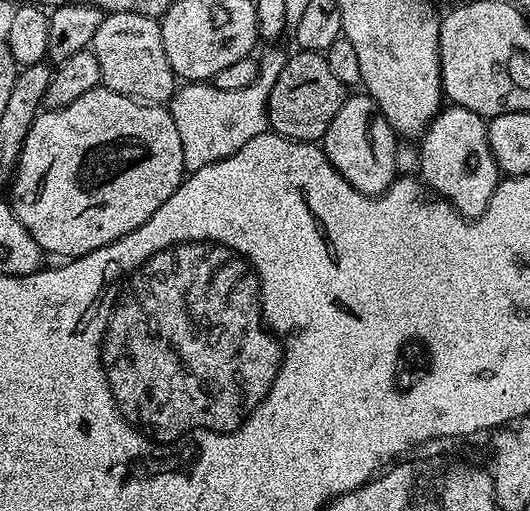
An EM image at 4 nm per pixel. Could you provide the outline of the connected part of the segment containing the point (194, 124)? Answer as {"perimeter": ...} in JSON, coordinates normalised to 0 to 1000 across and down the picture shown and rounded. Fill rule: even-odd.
{"perimeter":[[[506,92],[498,106],[489,106],[487,147],[472,170],[417,182],[406,162],[355,162],[326,188],[321,211],[328,249],[336,249],[336,264],[343,272],[349,333],[379,331],[396,319],[411,319],[442,303],[442,295],[464,288],[472,272],[508,258],[509,178],[517,162],[525,162],[525,147],[532,147],[532,131],[540,131],[547,110],[545,98],[521,94],[528,92]]]}

